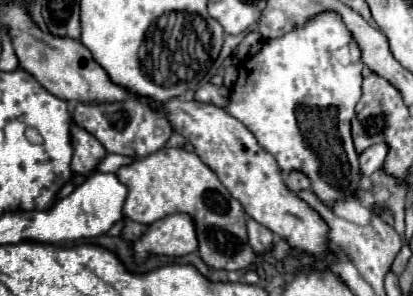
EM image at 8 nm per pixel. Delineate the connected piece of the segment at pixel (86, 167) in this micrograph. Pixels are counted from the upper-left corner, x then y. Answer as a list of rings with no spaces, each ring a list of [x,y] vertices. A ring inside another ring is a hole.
[[[71,123],[71,145],[73,145],[73,161],[71,169],[89,177],[95,171],[95,165],[107,155],[105,147],[91,135],[85,133],[77,123]]]

